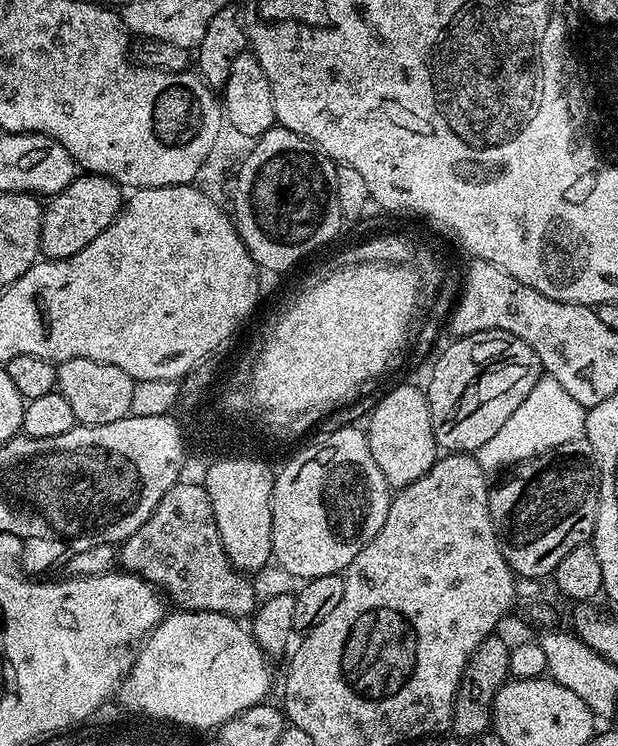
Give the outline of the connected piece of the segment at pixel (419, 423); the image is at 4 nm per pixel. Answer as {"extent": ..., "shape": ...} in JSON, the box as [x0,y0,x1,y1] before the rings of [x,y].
{"extent":[366,384,438,489],"shape":[[[400,384],[392,388],[376,404],[366,427],[370,454],[378,462],[378,470],[386,478],[389,489],[405,488],[410,482],[418,482],[435,466],[438,449],[434,438],[434,426],[430,426],[430,406],[423,387]]]}

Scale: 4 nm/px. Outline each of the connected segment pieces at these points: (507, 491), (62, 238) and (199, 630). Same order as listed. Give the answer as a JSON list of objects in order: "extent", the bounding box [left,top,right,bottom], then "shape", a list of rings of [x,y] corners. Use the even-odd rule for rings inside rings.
[{"extent":[488,438,600,577],"shape":[[[586,438],[562,442],[559,450],[542,452],[523,461],[508,474],[513,476],[491,489],[488,501],[496,537],[517,577],[551,577],[570,550],[591,541],[600,497],[595,458],[594,446]]]},{"extent":[40,174,126,260],"shape":[[[80,174],[66,190],[62,190],[57,196],[51,197],[43,205],[41,218],[41,242],[40,251],[47,259],[65,260],[78,250],[86,250],[118,213],[126,199],[120,185],[105,176]]]},{"extent":[124,610,272,730],"shape":[[[172,610],[139,645],[134,663],[128,669],[128,686],[124,688],[124,700],[131,708],[158,716],[168,716],[174,721],[184,721],[189,729],[216,730],[220,725],[245,712],[250,706],[265,703],[272,688],[272,672],[268,669],[269,657],[244,628],[239,619],[213,612],[185,612]]]}]

